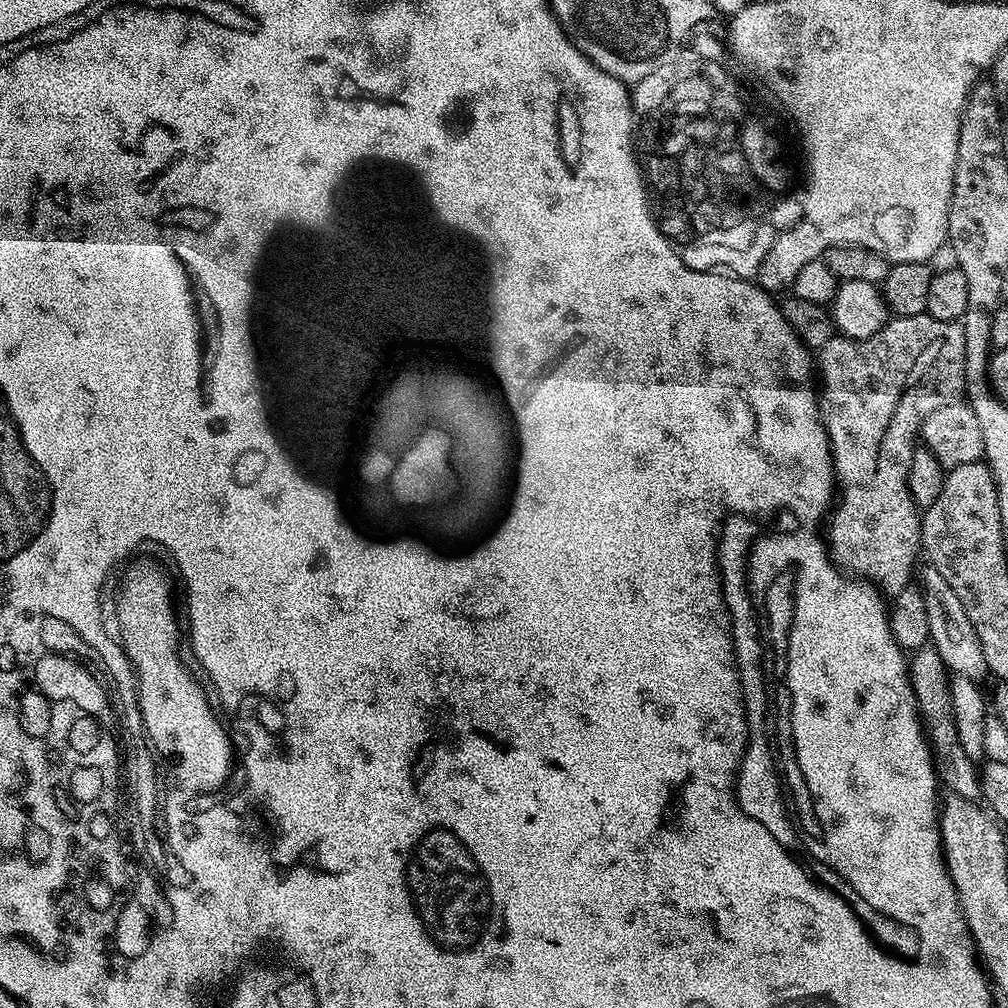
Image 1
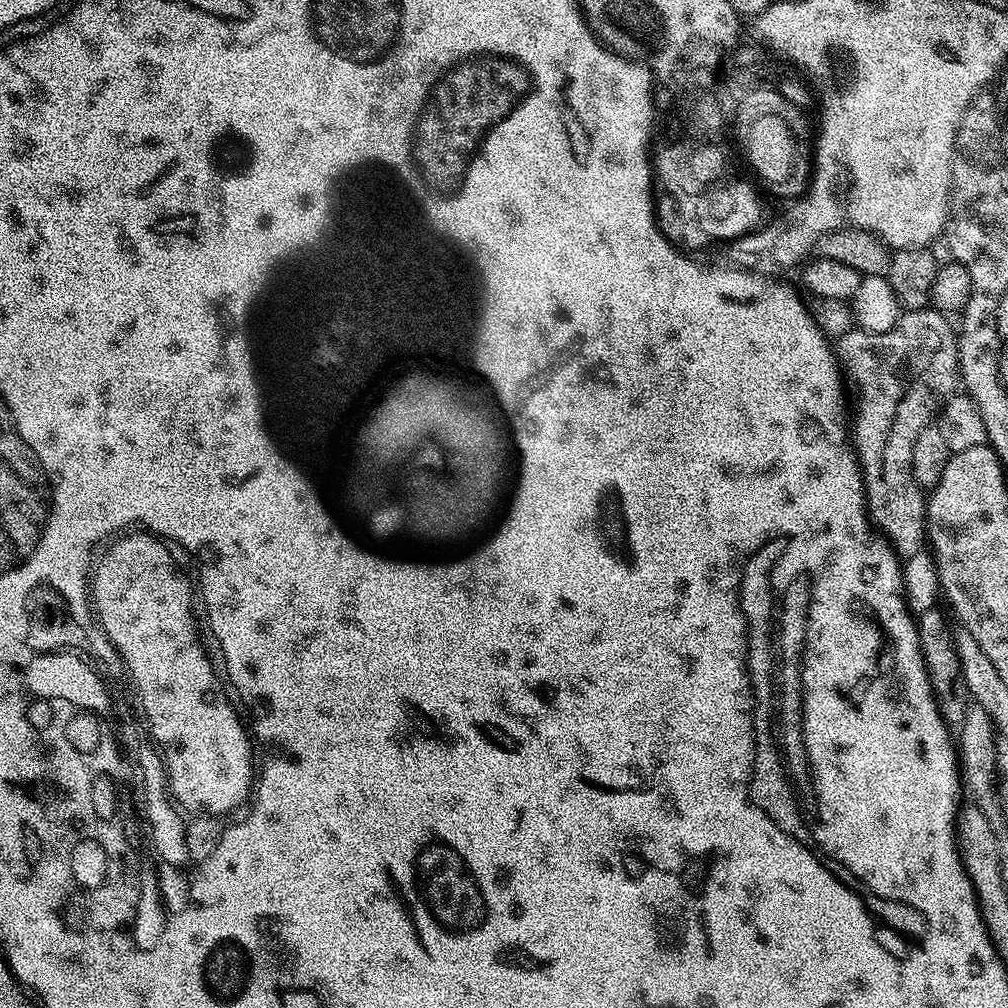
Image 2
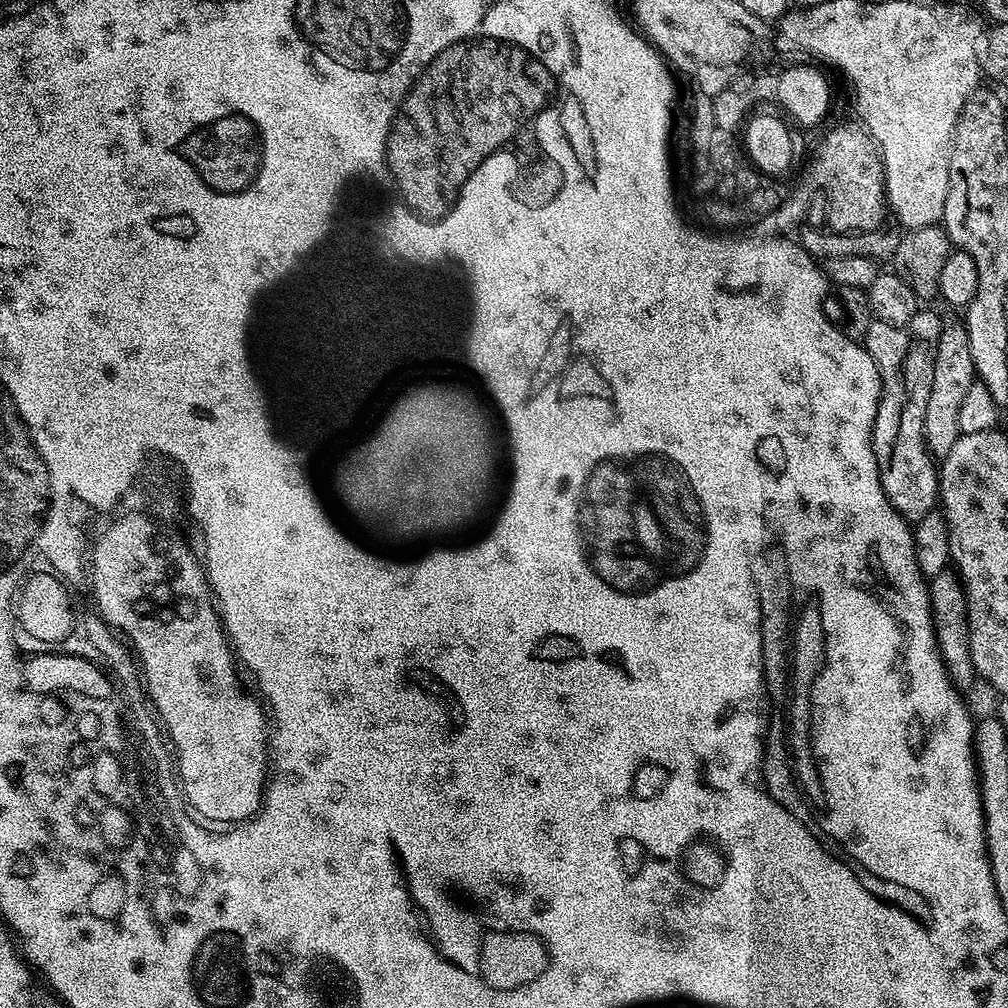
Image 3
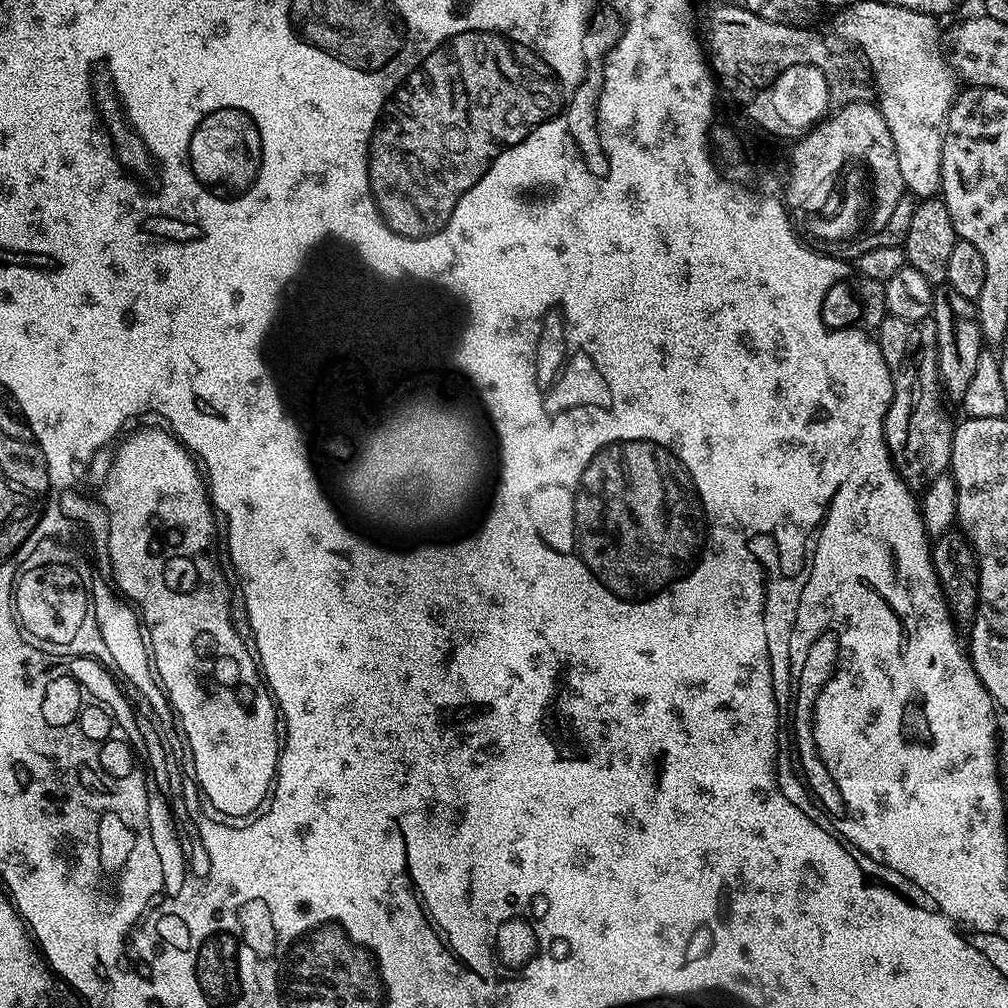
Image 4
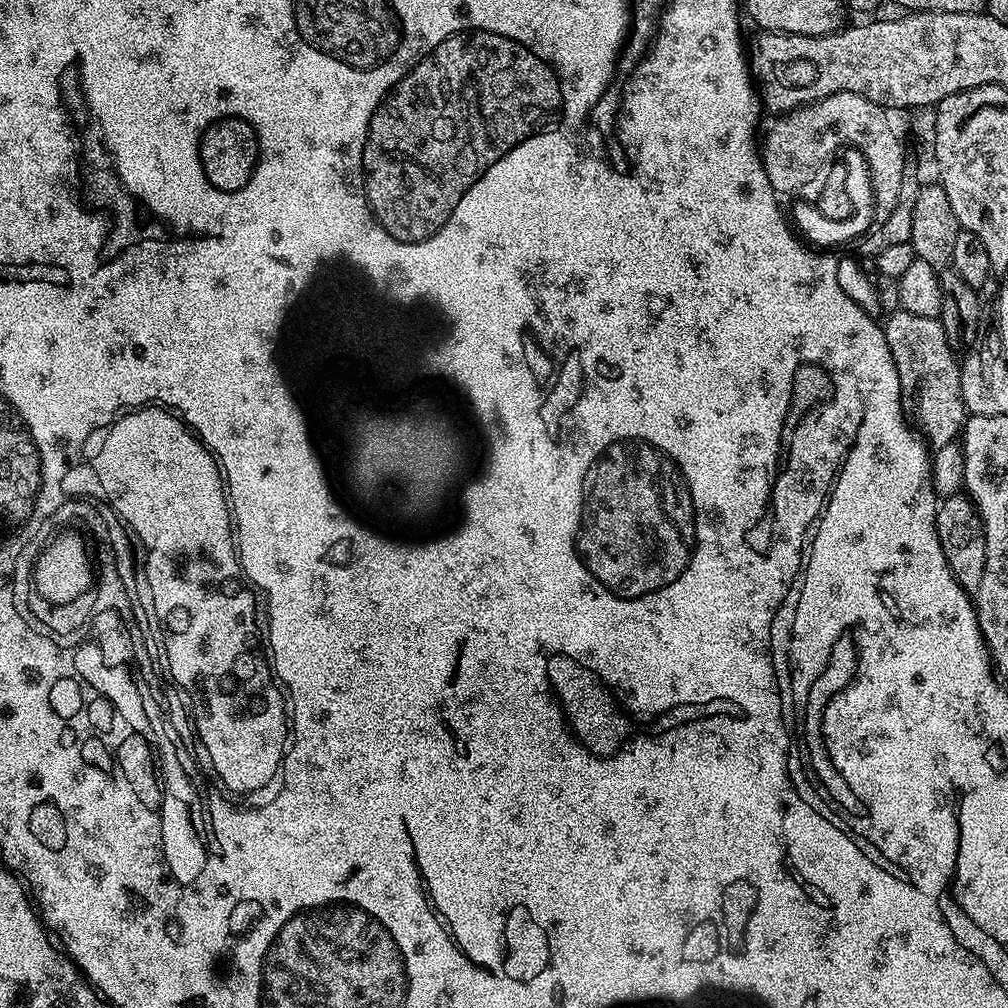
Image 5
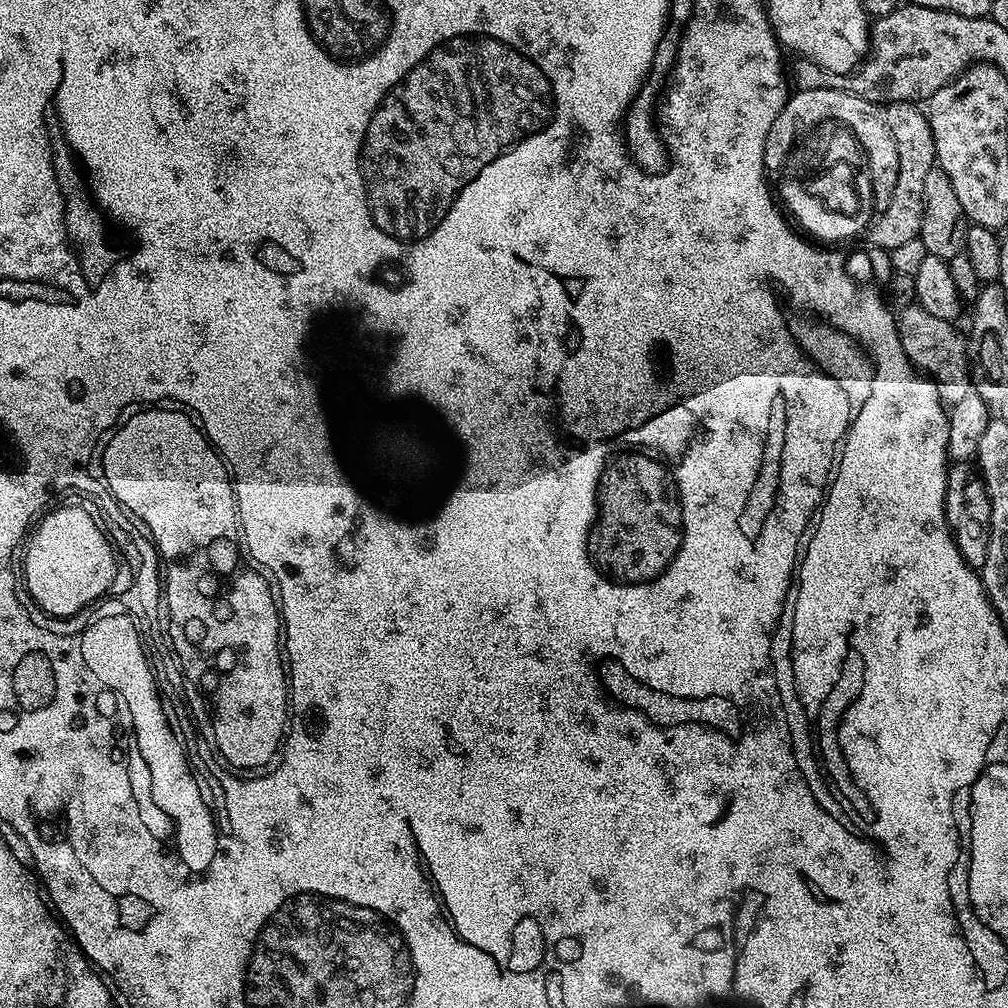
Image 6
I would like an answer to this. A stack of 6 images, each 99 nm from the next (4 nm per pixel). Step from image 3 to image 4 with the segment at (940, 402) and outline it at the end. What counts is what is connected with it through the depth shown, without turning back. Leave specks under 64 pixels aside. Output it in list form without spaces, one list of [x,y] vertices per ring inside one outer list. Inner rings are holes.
[[[945,282],[932,293],[930,319],[936,331],[936,361],[943,395],[949,401],[963,401],[966,390],[974,379],[974,370],[978,370],[978,358],[986,348],[986,341],[980,333],[980,323],[976,317],[975,303],[970,298],[958,294],[954,286]]]

